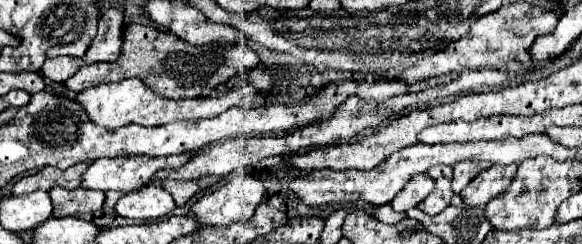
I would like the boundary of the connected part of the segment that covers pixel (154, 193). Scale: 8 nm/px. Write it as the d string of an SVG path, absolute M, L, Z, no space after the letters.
M146 186L138 192L122 194L116 202L116 212L124 218L156 220L168 216L176 208L174 198L162 186Z

